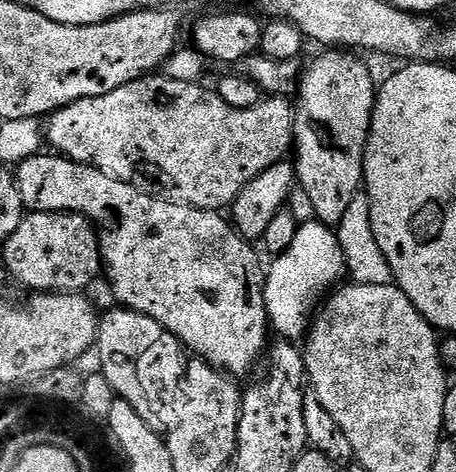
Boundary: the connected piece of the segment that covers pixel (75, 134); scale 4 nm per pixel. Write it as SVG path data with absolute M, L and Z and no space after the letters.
M152 73L113 89L113 93L78 99L51 112L45 123L46 142L64 159L101 169L170 203L222 212L230 208L240 189L253 177L288 158L293 147L295 112L283 97L263 97L249 109L237 109L221 101L218 90L206 91L203 86L202 82L173 81L162 73Z

